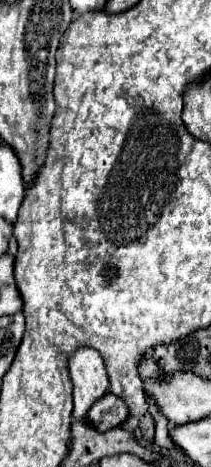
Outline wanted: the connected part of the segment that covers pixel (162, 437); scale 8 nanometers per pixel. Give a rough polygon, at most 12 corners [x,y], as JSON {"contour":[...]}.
{"contour":[[147,392],[144,396],[155,420],[154,442],[170,450],[174,443],[168,437],[168,420],[159,413]]}

